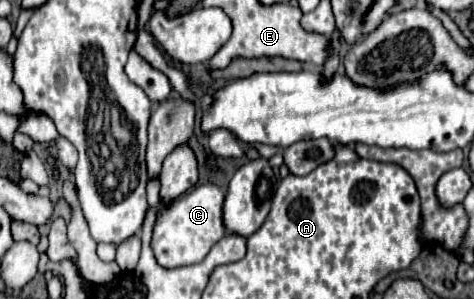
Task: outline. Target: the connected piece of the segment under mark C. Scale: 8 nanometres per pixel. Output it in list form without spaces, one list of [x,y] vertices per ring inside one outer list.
[[[201,185],[191,193],[185,193],[169,207],[159,209],[157,223],[153,229],[153,253],[159,265],[163,267],[179,267],[179,265],[193,265],[203,261],[211,247],[227,235],[227,227],[223,223],[223,201],[225,191],[217,185]]]

